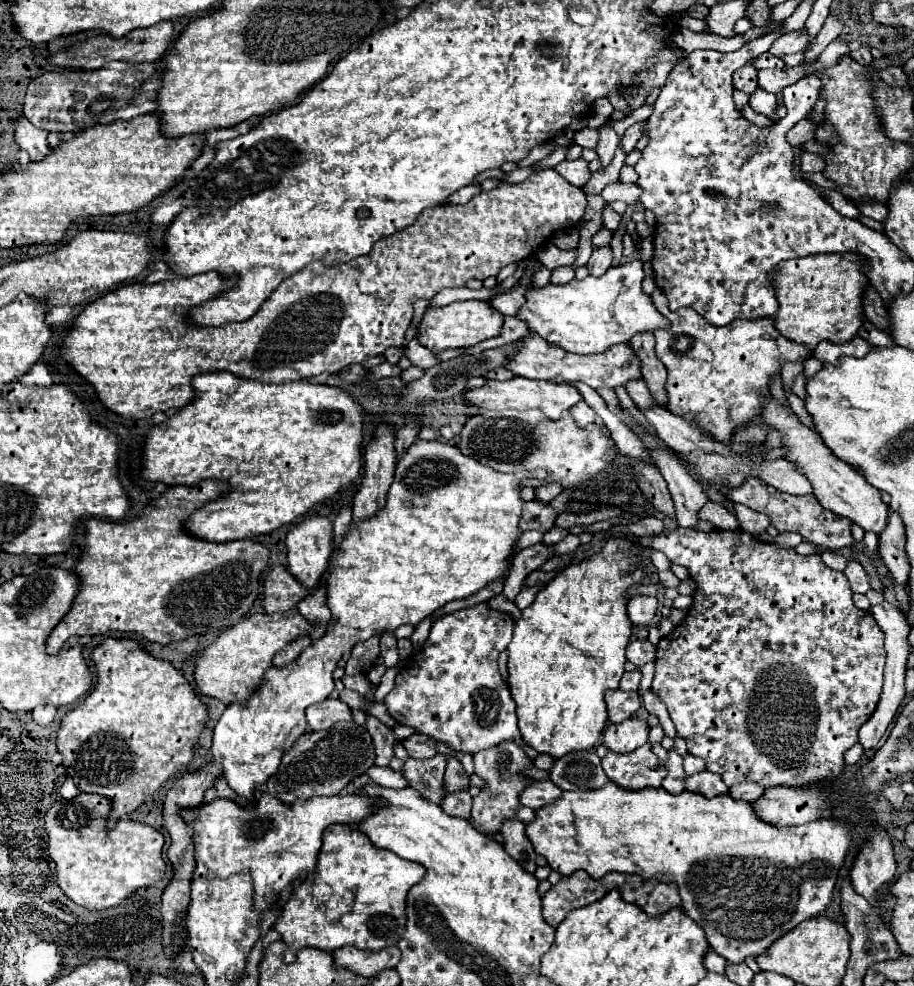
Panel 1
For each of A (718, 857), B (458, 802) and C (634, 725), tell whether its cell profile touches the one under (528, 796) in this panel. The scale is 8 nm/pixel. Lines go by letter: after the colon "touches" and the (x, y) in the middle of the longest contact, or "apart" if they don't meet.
A: touches (549, 803)
B: apart
C: apart

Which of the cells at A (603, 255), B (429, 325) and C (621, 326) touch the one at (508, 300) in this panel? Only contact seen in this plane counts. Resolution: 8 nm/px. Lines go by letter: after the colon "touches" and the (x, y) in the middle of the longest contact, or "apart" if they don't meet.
A: apart
B: touches (495, 309)
C: touches (523, 300)

